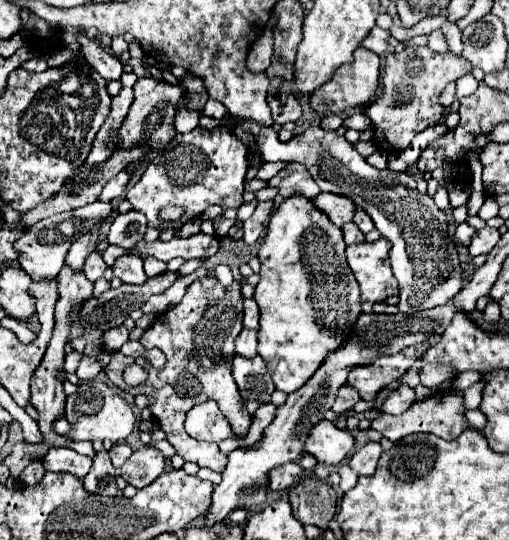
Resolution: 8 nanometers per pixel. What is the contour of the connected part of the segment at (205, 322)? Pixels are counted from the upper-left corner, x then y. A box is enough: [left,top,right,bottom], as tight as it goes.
[105,278,251,472]

